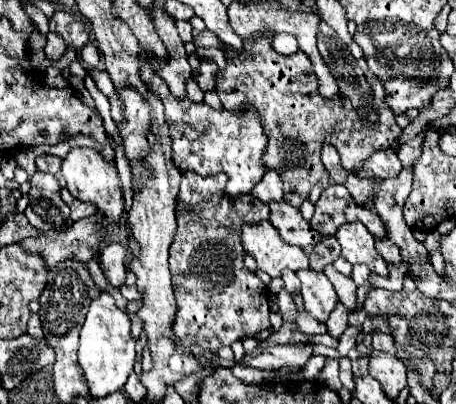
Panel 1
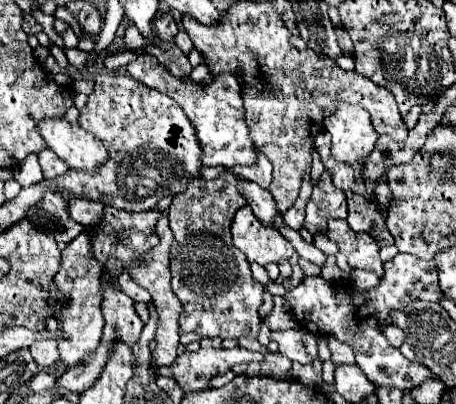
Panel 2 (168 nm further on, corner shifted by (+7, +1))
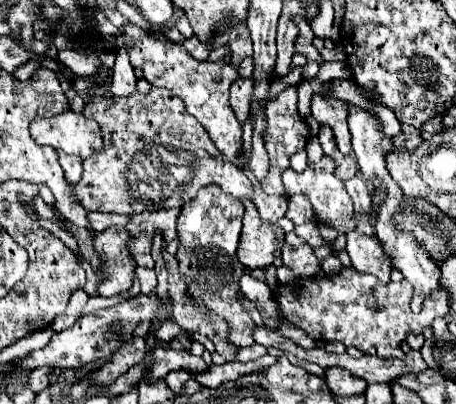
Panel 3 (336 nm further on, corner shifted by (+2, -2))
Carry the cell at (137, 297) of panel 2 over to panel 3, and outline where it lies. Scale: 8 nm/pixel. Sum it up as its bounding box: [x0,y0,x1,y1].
[136,267,156,293]

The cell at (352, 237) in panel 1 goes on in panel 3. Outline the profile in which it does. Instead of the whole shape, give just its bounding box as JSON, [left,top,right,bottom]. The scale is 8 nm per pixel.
[346,231,390,283]

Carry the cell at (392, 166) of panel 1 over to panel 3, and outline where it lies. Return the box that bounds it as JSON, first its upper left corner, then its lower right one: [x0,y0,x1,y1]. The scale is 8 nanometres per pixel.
[310,95,352,155]

